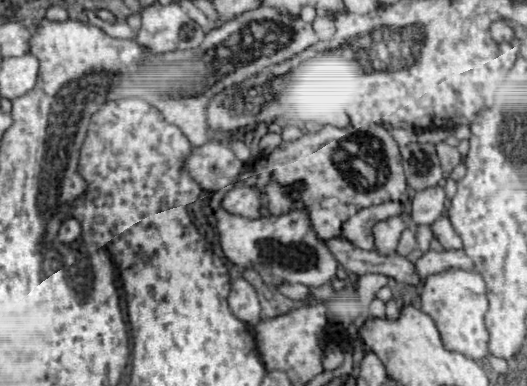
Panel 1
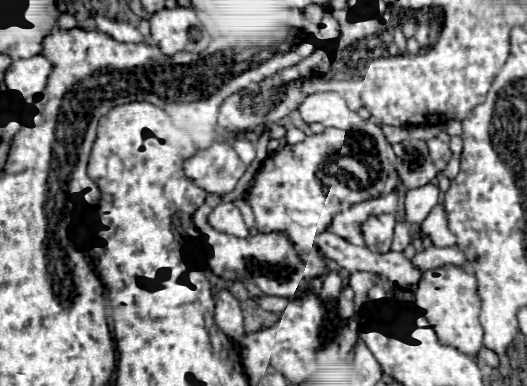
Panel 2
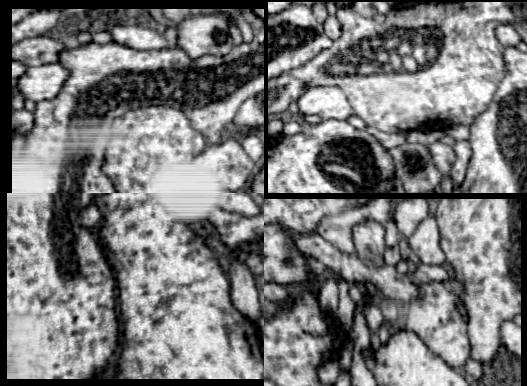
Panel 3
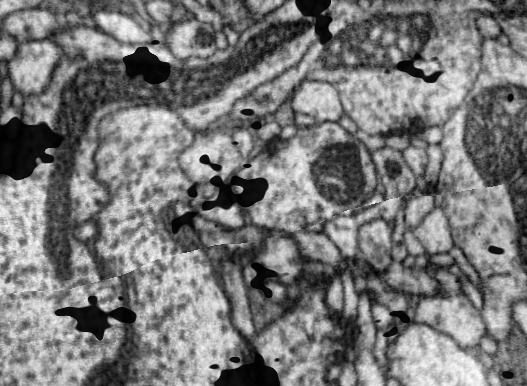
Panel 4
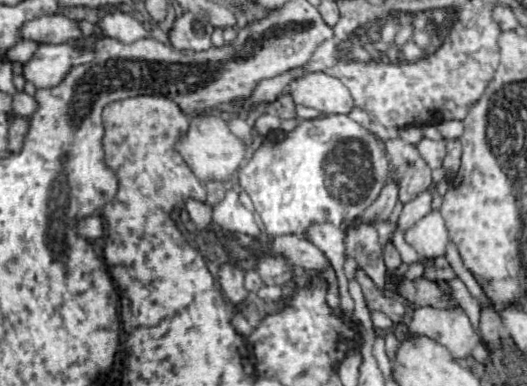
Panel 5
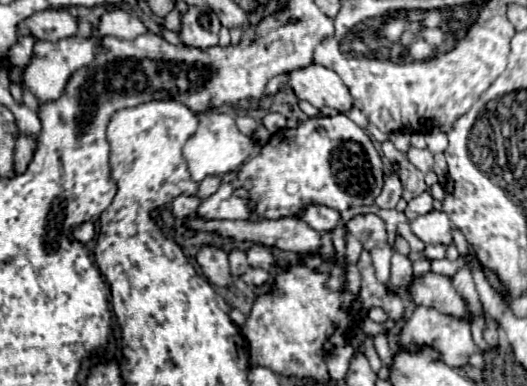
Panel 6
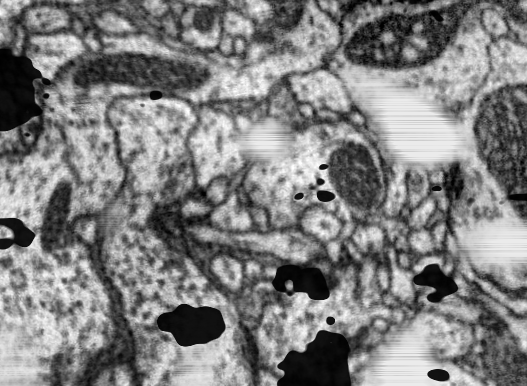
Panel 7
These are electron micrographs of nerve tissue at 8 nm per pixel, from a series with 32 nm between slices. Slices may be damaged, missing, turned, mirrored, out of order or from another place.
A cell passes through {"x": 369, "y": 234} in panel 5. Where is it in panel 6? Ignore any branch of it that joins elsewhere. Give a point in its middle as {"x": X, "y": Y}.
{"x": 370, "y": 228}

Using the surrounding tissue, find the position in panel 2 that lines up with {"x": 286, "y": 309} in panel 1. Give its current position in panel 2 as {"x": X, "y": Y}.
{"x": 271, "y": 324}

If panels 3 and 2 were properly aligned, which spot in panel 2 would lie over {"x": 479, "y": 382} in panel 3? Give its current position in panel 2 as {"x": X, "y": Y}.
{"x": 493, "y": 368}

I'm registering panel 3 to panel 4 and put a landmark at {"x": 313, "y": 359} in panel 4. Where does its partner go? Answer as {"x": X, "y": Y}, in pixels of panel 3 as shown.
{"x": 309, "y": 355}

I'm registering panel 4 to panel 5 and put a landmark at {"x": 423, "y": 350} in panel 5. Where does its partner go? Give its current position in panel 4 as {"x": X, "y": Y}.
{"x": 427, "y": 342}

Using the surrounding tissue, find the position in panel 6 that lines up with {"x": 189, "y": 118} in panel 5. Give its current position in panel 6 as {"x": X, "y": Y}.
{"x": 198, "y": 122}

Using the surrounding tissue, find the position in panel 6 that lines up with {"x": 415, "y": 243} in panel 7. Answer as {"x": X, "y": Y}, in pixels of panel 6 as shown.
{"x": 416, "y": 230}

